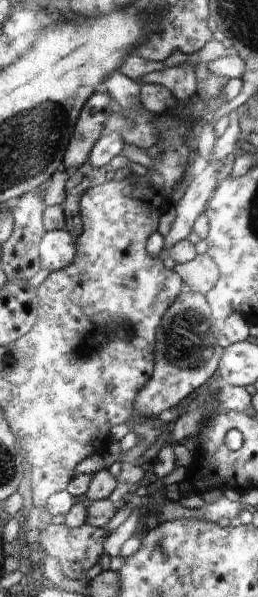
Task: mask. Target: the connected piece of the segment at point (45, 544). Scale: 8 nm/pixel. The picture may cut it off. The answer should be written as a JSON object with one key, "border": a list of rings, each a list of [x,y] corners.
{"border":[[[51,522],[51,528],[43,528],[43,530],[39,531],[36,547],[44,552],[47,550],[45,555],[55,556],[59,560],[63,574],[73,580],[82,580],[87,577],[89,568],[93,568],[99,562],[101,554],[103,554],[103,540],[113,532],[113,530],[94,528],[86,523],[79,527],[70,528],[53,524],[53,522]]]}

